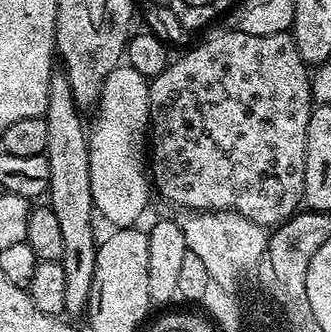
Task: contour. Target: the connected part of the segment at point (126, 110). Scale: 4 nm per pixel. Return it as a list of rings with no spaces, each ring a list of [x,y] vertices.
[[[120,65],[108,73],[94,113],[94,124],[91,122],[88,127],[94,210],[111,223],[111,228],[135,226],[150,203],[150,191],[152,195],[152,179],[148,174],[150,84],[146,76],[129,65]]]

